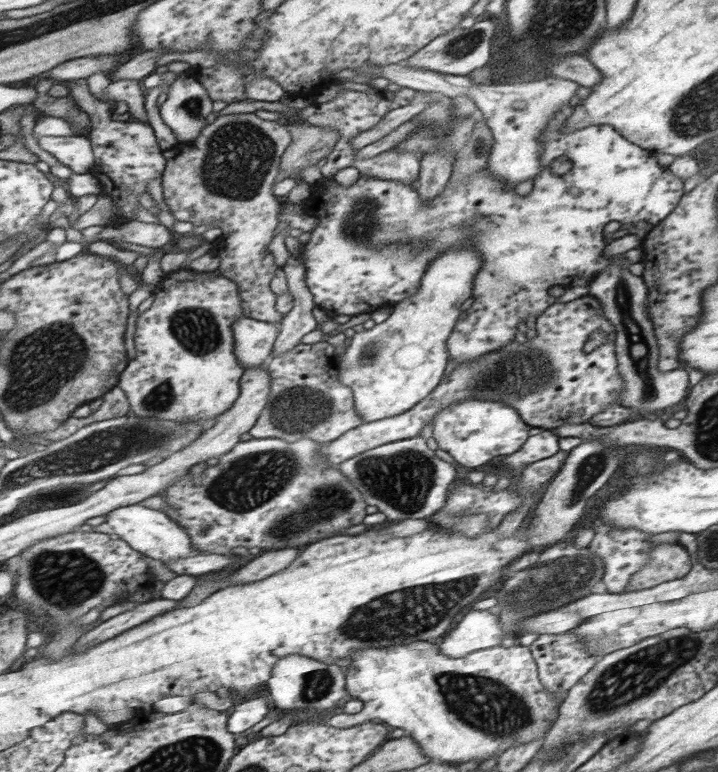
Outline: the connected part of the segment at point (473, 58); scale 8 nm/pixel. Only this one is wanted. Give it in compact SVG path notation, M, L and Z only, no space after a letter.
M480 17L470 28L457 27L450 30L449 34L435 37L428 42L415 55L403 62L407 67L419 67L446 75L466 76L471 70L481 68L489 62L491 56L491 36L495 28L488 18Z

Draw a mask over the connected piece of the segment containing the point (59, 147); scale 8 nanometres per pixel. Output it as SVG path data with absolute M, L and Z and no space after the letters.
M80 134L71 137L43 136L37 138L37 142L41 149L49 152L75 173L87 174L95 169L96 153L89 137Z

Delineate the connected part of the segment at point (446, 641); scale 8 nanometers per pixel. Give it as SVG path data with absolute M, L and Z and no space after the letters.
M470 610L437 644L441 654L461 658L475 650L499 645L505 635L495 610Z

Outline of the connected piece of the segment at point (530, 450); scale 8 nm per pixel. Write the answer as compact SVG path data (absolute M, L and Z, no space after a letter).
M550 430L529 436L529 439L516 453L501 458L501 464L507 464L510 470L524 468L527 464L537 462L543 458L550 458L558 451L557 436L551 434Z

